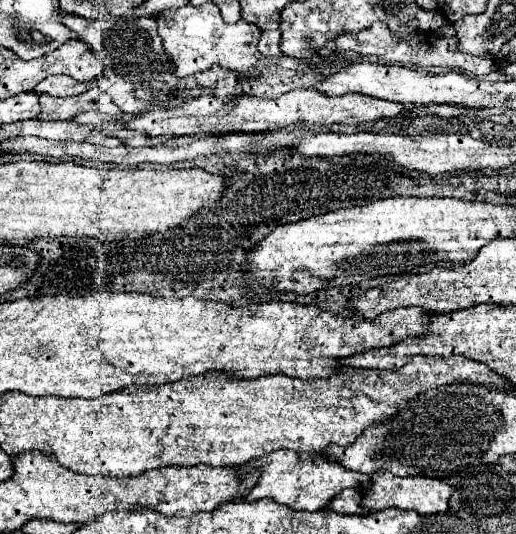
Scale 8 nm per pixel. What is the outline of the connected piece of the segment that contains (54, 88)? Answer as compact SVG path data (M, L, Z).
M48 76L34 88L34 92L38 92L38 94L46 92L52 96L76 96L80 92L90 90L92 84L94 84L94 80L92 82L76 82L68 76Z

